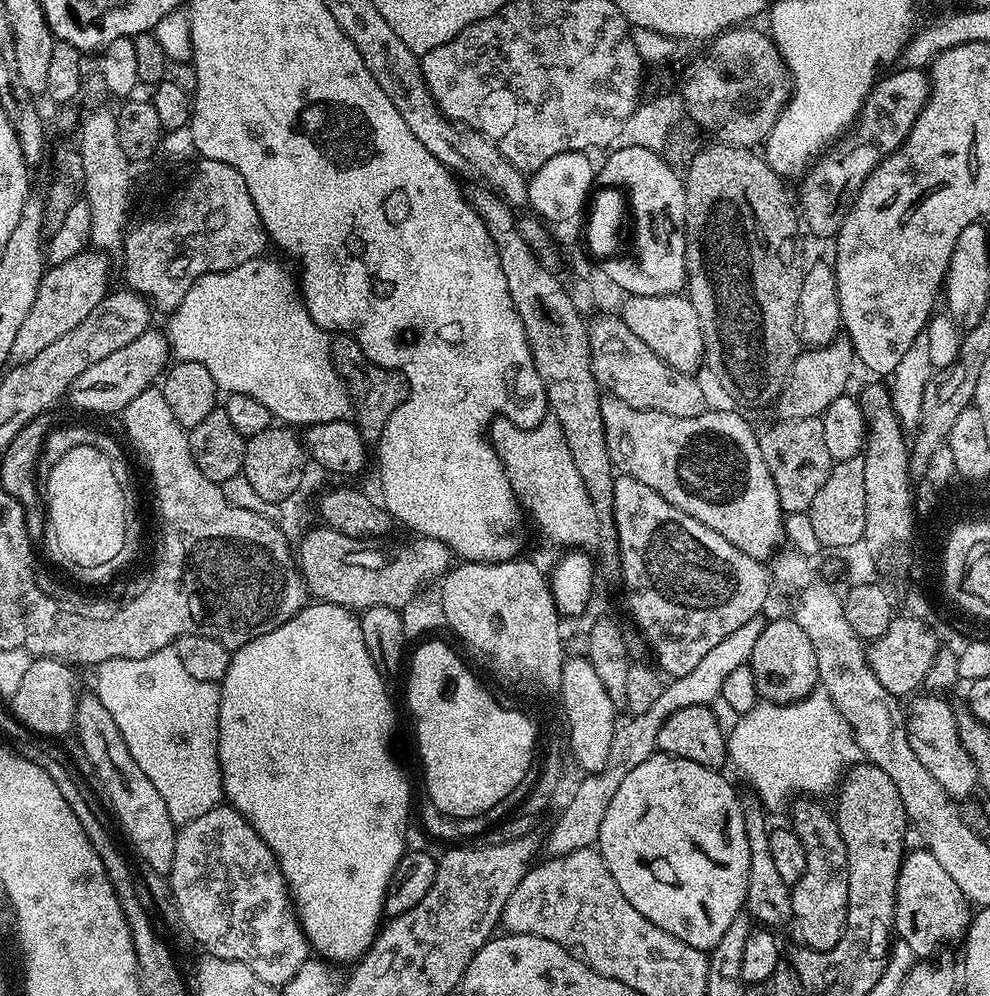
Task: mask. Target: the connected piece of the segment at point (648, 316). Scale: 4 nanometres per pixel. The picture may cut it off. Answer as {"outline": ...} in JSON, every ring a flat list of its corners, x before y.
{"outline":[[666,294,665,296,628,296,624,309,618,312,624,320,662,362,666,362,674,370,689,374,699,373,705,363,704,339,702,338,702,322,698,322,698,313,684,294]]}

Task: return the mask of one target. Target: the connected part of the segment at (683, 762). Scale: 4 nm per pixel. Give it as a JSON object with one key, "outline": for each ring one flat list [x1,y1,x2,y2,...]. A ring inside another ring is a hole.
{"outline":[[654,754,650,758,646,758,646,762,642,762,642,766,634,766,634,770,630,770,630,774,626,774,626,778,622,778,622,786,618,786,618,790,614,790,614,798,610,798,610,806,606,806,606,814,602,818,598,841,600,857,606,862,606,870,610,870,614,882,618,882,618,890,622,890,622,894,626,894,626,902,630,902,630,906,634,906,634,910,638,910,638,914,642,914,642,918,646,918,650,922,654,922,654,926,666,930,666,934,674,934,674,938,701,950,710,950,714,947,721,940,722,934,726,934,730,922,734,922,734,918,745,911,744,899,748,893,750,842,746,842,744,811,740,808,741,797,736,796,731,782,723,776,724,774,723,771,698,766,698,762,690,762,686,758,677,756]]}

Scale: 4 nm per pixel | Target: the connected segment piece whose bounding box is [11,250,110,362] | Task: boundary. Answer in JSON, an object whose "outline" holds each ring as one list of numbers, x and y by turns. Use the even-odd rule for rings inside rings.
{"outline":[[85,250,74,258,66,258,66,262,53,264,45,271,42,282,38,286,38,294,34,298,34,306,30,306,30,314,22,321,18,329,18,338,14,338,11,359,19,362,34,358,50,342,58,342,62,334,74,330,78,322,82,322,102,302,110,291,108,285,109,257,99,250]]}

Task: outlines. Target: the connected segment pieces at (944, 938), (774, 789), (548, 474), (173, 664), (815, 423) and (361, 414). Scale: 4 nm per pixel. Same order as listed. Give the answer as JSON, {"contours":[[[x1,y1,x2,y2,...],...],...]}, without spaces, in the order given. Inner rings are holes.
{"contours":[[[926,850,909,851,900,864,896,879,896,927,895,935,917,958,932,958,943,944,963,941,968,935,970,901,958,890,958,882,946,874,946,870,934,854]],[[813,690,795,704,758,702,739,717,732,732,727,733,728,760,748,779,751,791,765,809,780,808,789,803,791,792,828,792,839,785,843,775,854,764,861,763,862,753,852,728,823,690]],[[497,418,490,425,490,443,504,464,506,478,512,493,516,495,516,503,526,513,527,519,540,527,546,539,556,544,568,544,564,546,572,550,592,550,599,545,594,502,590,502,590,494,586,494,586,486,582,486,578,466,574,466,574,458,570,458,570,446,566,446,564,431,556,425,555,420,545,418,537,428,519,428,514,422]],[[172,646,146,658,107,660,95,665,94,672,94,695,110,710,142,774,162,794,172,821,183,826,202,818,206,810,221,807,224,783,218,758,219,687,190,678]],[[820,416,780,420,759,433,762,446,762,458,770,466,770,478,778,488,778,502,785,513,807,513,808,507,818,490,829,477,833,461,826,450,826,441,822,435]],[[336,334,332,336,332,361,334,366,344,377,345,384,350,386,350,395,354,405,354,423,363,434,365,441,379,441,382,430,386,426,386,422,390,418,390,414,394,414,394,410,398,410,398,406,402,406,408,401,408,380,400,372,395,372,393,368,383,368,377,364,372,364,366,358,366,354,362,350,362,346,358,346,355,336,351,334]]]}

